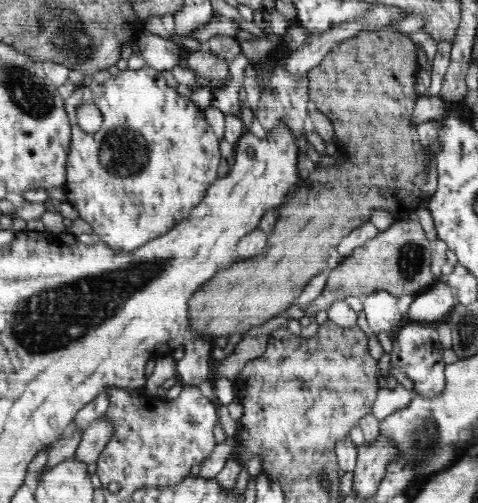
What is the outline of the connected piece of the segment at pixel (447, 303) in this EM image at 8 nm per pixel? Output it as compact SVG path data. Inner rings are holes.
M436 281L425 292L415 295L406 317L410 322L438 324L447 320L447 315L458 304L448 283Z

